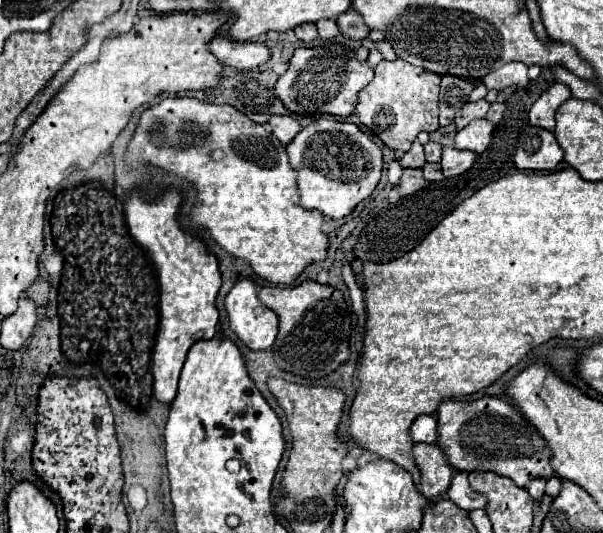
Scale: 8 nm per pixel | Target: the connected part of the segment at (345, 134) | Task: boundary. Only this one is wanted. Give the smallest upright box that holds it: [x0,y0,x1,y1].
[286,117,384,219]

